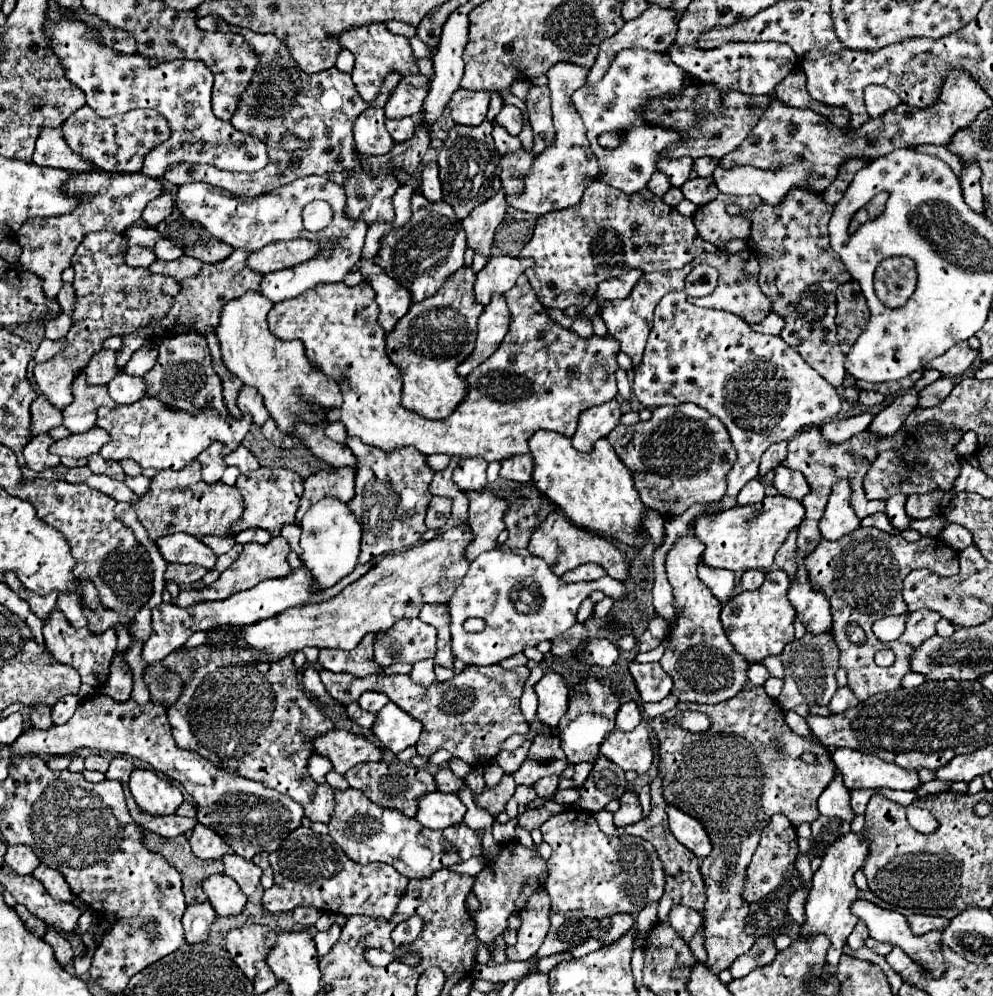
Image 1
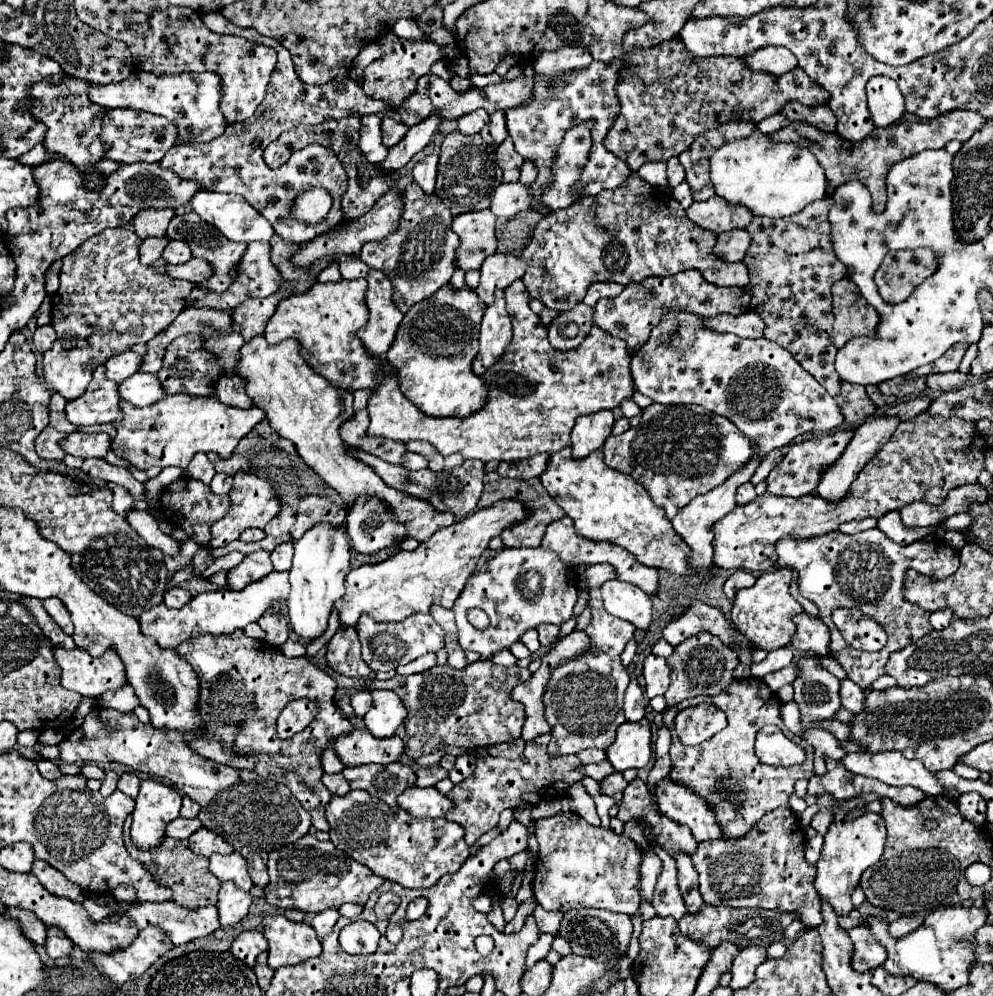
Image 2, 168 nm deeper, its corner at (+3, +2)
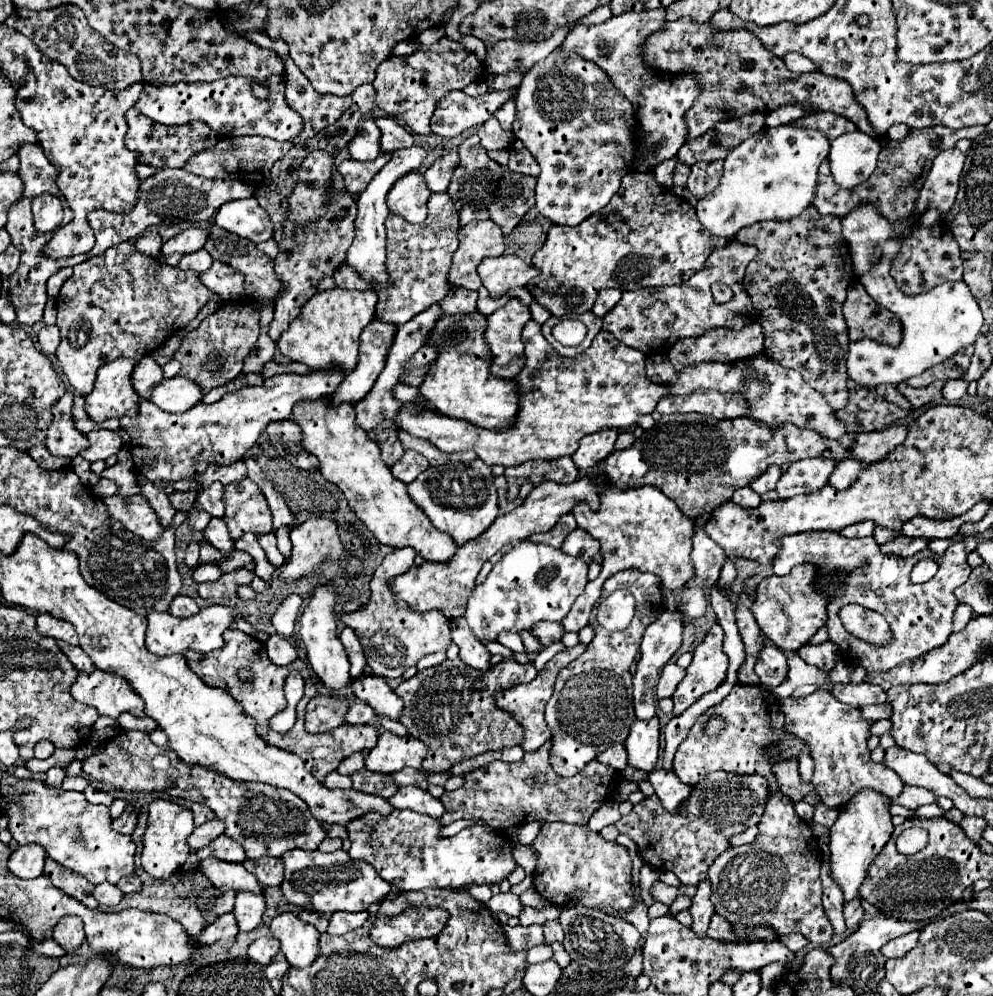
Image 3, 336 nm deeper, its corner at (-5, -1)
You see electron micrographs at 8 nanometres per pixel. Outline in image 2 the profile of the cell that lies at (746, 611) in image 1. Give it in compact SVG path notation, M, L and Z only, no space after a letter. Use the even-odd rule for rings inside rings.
M781 568L761 574L755 586L737 592L729 620L737 628L737 632L741 632L753 644L753 648L773 652L789 644L795 632L795 624L791 618L803 610L799 602L789 594L789 584L791 584L791 570Z

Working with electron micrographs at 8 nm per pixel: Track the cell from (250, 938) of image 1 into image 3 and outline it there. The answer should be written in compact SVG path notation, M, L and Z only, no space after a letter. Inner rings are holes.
M271 935L261 937L249 945L249 957L259 965L269 965L273 955L277 955L277 951L279 951L279 943Z

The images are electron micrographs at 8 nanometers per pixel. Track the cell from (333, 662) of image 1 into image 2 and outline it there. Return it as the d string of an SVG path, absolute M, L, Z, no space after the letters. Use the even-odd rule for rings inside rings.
M339 628L327 644L325 658L337 674L351 678L367 678L373 674L361 658L361 642L355 628Z

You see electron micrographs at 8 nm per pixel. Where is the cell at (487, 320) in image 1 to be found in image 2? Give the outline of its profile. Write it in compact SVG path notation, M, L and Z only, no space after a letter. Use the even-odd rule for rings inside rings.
M495 292L495 302L487 306L481 320L479 354L473 360L473 372L477 376L481 376L495 360L499 360L507 344L511 342L511 336L513 336L513 328L505 308L505 294Z

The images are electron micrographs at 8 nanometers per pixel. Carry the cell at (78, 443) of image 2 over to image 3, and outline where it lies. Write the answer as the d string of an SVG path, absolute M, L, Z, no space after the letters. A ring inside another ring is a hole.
M99 429L99 431L91 431L87 433L89 439L89 447L85 451L81 451L81 457L87 461L99 461L99 459L107 459L111 455L117 455L123 441L121 435L117 431L107 431L107 429Z

